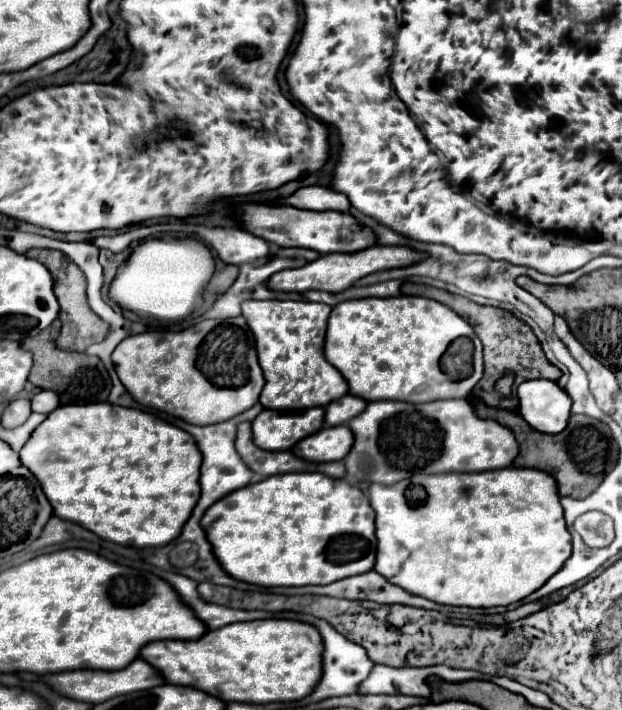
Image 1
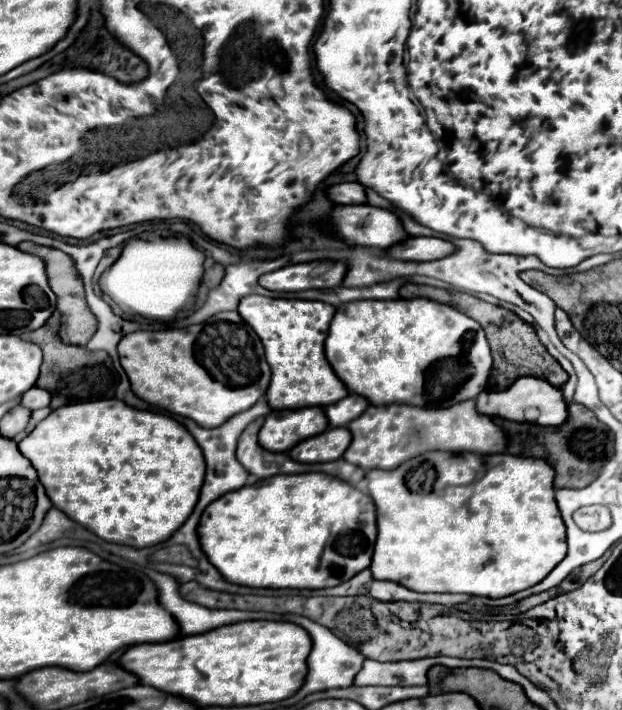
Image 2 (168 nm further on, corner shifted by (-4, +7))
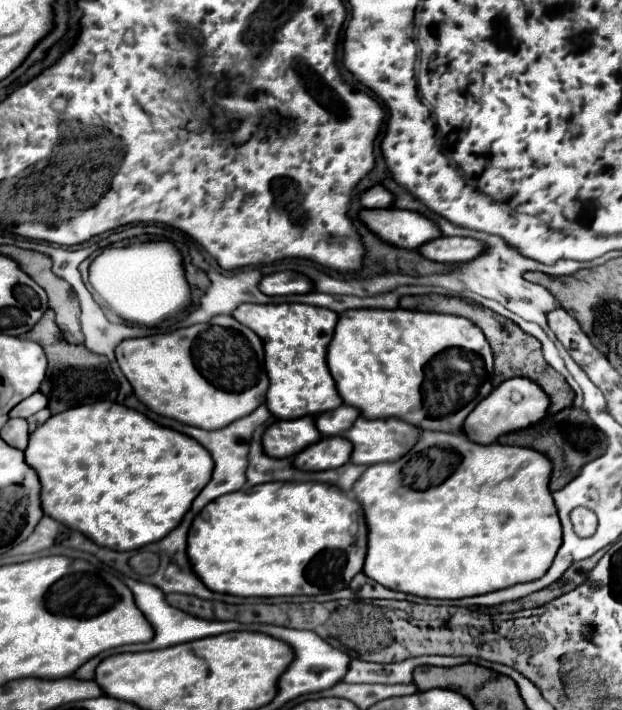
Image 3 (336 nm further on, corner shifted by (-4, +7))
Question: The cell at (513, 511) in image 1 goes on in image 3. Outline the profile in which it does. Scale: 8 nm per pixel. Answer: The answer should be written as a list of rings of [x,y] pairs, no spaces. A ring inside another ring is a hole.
[[[422,431],[420,441],[402,459],[398,459],[394,463],[370,465],[352,487],[356,499],[364,507],[364,515],[368,519],[368,529],[370,529],[364,573],[388,589],[412,593],[418,597],[432,597],[432,599],[460,599],[460,597],[484,595],[484,593],[508,589],[518,583],[536,581],[538,577],[542,577],[548,571],[548,567],[552,565],[552,561],[560,549],[560,543],[562,543],[562,525],[560,525],[558,511],[556,511],[550,487],[548,487],[550,477],[552,477],[550,459],[534,449],[510,447],[510,445],[500,445],[500,443],[480,445],[480,443],[470,441],[466,435],[458,435],[458,433]]]

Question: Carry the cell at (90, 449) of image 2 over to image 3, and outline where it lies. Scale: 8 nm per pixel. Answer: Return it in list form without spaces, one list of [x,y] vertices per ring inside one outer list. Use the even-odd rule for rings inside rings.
[[[114,401],[78,405],[52,415],[44,425],[30,433],[24,455],[26,463],[34,467],[40,477],[44,513],[62,525],[84,533],[96,541],[96,545],[114,551],[134,551],[164,539],[164,535],[178,527],[214,469],[212,457],[196,439],[162,427],[146,415]]]

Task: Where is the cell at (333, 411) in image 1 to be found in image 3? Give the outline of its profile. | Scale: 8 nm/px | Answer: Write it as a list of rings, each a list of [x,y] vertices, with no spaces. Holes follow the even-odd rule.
[[[340,405],[332,411],[326,411],[322,415],[316,417],[316,427],[322,435],[342,435],[346,429],[352,427],[352,423],[358,419],[360,411],[356,411],[356,407],[348,407],[348,405]]]

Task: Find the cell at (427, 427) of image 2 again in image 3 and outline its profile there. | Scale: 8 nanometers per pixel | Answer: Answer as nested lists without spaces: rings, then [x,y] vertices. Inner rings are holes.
[[[356,419],[356,423],[346,431],[346,439],[354,445],[350,461],[356,465],[376,465],[376,463],[392,463],[402,459],[416,439],[420,439],[420,427],[412,427],[412,423],[404,423],[402,419]]]

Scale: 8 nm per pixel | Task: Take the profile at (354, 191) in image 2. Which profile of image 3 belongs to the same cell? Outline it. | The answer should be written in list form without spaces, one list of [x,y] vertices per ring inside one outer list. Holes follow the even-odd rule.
[[[374,185],[374,187],[360,193],[360,205],[366,209],[390,207],[392,205],[392,193],[388,193],[382,185]]]

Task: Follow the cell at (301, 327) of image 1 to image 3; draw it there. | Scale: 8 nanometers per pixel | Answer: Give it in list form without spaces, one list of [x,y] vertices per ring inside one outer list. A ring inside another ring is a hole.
[[[242,303],[234,309],[232,315],[242,325],[250,327],[264,343],[266,373],[270,379],[266,407],[274,417],[298,419],[304,415],[320,415],[342,405],[342,399],[326,365],[326,349],[338,321],[338,315],[334,311],[302,303]]]

